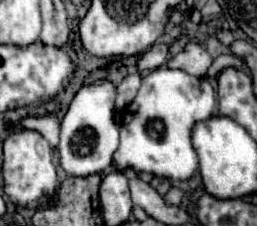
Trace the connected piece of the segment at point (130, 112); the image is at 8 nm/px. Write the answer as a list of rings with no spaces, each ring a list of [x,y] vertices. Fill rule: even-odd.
[[[167,67],[147,73],[143,77],[143,83],[141,83],[141,89],[139,89],[137,97],[125,109],[125,115],[123,115],[123,121],[121,121],[121,143],[119,143],[119,149],[113,155],[115,169],[119,171],[119,169],[125,169],[125,167],[131,167],[137,173],[147,171],[147,173],[153,173],[153,175],[167,177],[171,181],[189,179],[197,171],[197,165],[199,165],[195,149],[191,145],[191,127],[201,119],[209,119],[213,113],[215,113],[215,93],[213,93],[211,83],[205,77],[193,77],[193,75],[187,75],[185,71],[167,69]],[[155,119],[163,121],[163,125],[165,125],[163,133],[157,133],[155,129],[151,129],[151,121],[155,121]]]

